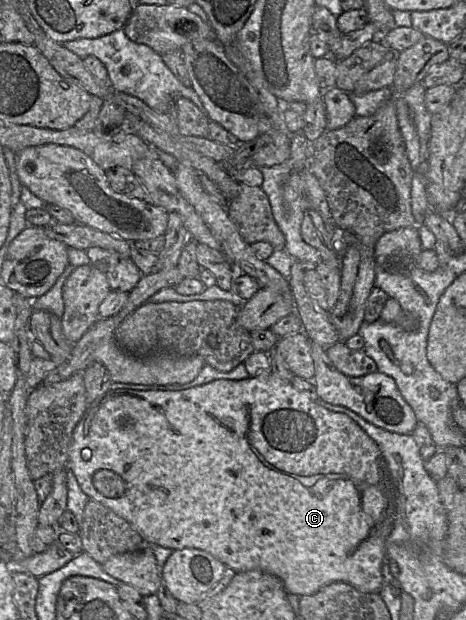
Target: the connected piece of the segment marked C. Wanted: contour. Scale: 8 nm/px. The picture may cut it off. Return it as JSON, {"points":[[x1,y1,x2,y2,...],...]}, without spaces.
{"points":[[275,375,243,380,214,380,181,391,109,391,89,404,73,431,67,469,73,472,82,491,129,522,151,545,172,550,204,550,235,572,261,570,277,577,287,593,304,596,324,586,343,582,361,593,378,593,383,584,382,563,386,540,392,531,398,506,398,489,376,442,350,417,333,412,297,391,289,381]]}

